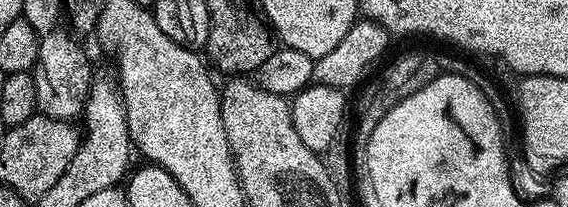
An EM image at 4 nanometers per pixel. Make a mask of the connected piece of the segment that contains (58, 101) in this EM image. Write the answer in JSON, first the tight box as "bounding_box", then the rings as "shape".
{"bounding_box":[34,27,94,121],"shape":[[[57,27],[54,32],[41,36],[34,70],[39,116],[55,121],[72,121],[83,114],[84,101],[88,97],[88,88],[92,86],[94,76],[83,47],[75,41],[77,38],[71,32],[68,33],[63,33],[63,28]]]}

